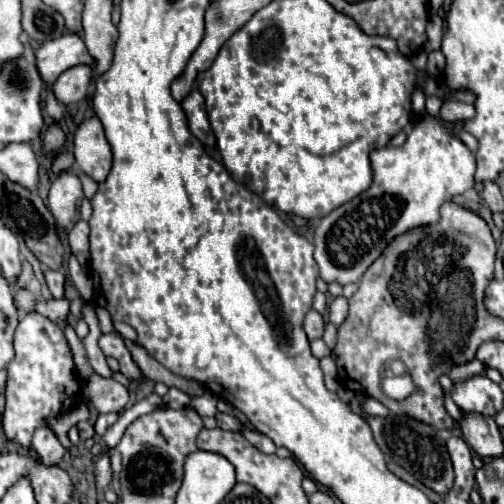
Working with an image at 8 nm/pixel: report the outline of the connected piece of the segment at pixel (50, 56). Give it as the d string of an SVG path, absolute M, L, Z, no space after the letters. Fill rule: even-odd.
M66 32L64 36L60 36L56 40L44 42L36 50L36 68L38 68L46 88L52 88L54 80L64 70L78 66L78 64L94 66L94 60L90 58L90 54L78 34Z

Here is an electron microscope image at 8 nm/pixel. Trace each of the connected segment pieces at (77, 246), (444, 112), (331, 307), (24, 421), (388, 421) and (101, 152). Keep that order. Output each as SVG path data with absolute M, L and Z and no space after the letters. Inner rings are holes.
M78 220L78 224L68 234L68 242L70 242L72 254L78 258L78 262L82 266L86 266L88 258L90 258L90 252L88 252L88 232L90 232L88 222Z
M460 101L443 102L439 116L445 122L464 121L474 118L476 115L475 108L472 104Z
M344 296L334 298L334 300L328 304L328 320L330 320L334 326L340 326L346 316L348 316L348 300L346 300Z
M30 312L20 318L14 334L14 350L16 358L6 368L6 412L2 428L12 444L32 450L34 430L48 426L48 418L58 418L78 406L82 380L76 376L72 354L62 330L42 314Z
M388 414L386 418L368 416L368 426L372 428L376 444L386 454L388 460L394 460L396 464L400 464L416 480L420 480L424 486L432 488L440 496L444 496L452 488L452 484L454 484L452 462L450 462L444 440L436 434L436 430L432 426L412 420L408 416L396 416L396 414Z
M92 116L84 120L74 132L74 158L76 168L94 178L96 182L104 182L110 166L112 166L112 150L104 136L102 122Z

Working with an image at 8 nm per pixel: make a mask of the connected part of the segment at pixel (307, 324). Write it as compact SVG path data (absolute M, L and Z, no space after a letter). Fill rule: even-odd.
M310 310L304 316L304 332L306 332L308 340L322 338L322 334L324 334L324 318L316 310Z

